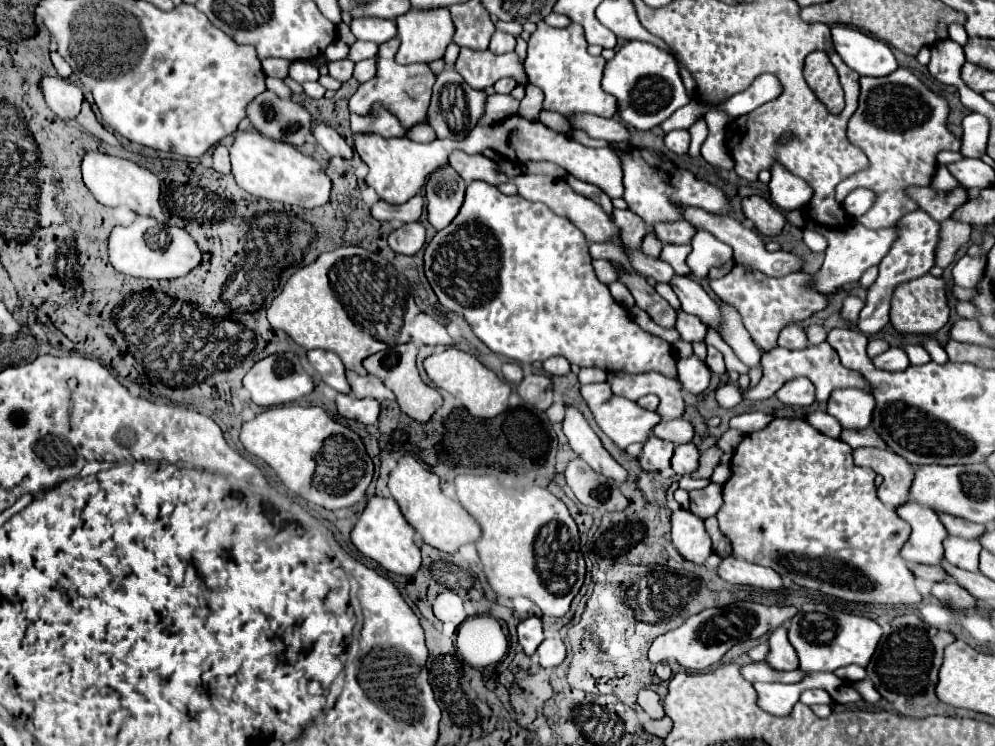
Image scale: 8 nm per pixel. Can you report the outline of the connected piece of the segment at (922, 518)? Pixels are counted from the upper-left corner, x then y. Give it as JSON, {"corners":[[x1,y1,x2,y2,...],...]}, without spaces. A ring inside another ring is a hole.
{"corners":[[906,503,898,507,896,513,912,527,912,535,902,547,902,557,908,563,940,565,944,559,942,543,948,533,938,515,930,507,922,507,920,503]]}

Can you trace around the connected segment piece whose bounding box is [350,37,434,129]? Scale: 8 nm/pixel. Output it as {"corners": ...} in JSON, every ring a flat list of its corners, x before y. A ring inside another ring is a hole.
{"corners":[[390,39,380,45,378,55,376,55,376,75,362,83,358,91,350,97,350,111,354,113,368,113,372,103,382,103,390,113,394,113,404,127,414,127,418,123,426,121,426,109,430,103,432,95,432,85,434,85,434,73,426,63,412,63,412,65,398,65,394,61,394,55,398,51,398,39]]}

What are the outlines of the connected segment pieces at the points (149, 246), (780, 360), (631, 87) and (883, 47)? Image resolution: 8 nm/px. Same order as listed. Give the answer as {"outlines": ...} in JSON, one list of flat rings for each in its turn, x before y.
{"outlines":[[[140,217,128,227,114,227,108,239,110,263,116,271,144,279,180,279,202,261,198,243,180,227,170,227,152,217]],[[822,341,820,345,812,345,808,349,802,351,790,351,784,347,776,347,768,353,762,353,762,379,760,383,743,394,743,398,750,401,764,401,768,397,772,397,786,381,794,379,794,377,806,377,814,383,816,387,816,401,828,401,830,393,838,387,858,387,858,389,866,389,872,391,870,383,866,383,866,379,862,379,862,375,858,375,858,371,846,369,842,365,838,365,838,353,826,343]],[[626,41,604,67,602,89,616,97,622,121,638,131,650,131,662,125,676,109,686,105,690,97,678,75,676,61,658,47,642,41]],[[834,25,832,39,842,61,858,75,884,77,898,67,894,53,884,41,874,39,854,27]]]}

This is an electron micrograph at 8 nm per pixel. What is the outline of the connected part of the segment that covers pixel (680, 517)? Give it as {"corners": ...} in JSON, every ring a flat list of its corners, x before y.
{"corners":[[676,509,672,513,672,543,686,561,696,565,704,565,712,555,712,543,704,521,686,509]]}

